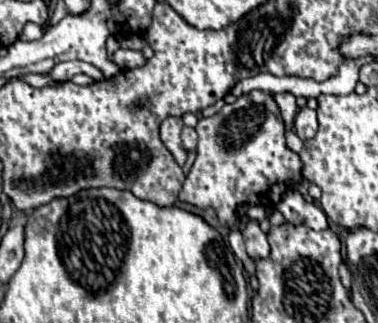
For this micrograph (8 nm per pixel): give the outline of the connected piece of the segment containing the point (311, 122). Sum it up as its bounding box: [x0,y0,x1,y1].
[294,107,318,141]

